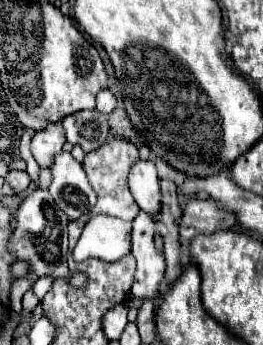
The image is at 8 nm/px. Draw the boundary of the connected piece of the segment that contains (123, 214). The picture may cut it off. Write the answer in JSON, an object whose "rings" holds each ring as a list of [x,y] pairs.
{"rings":[[[112,136],[100,146],[98,150],[92,150],[84,156],[84,170],[88,174],[88,180],[92,182],[92,188],[98,190],[98,214],[110,214],[122,220],[134,220],[140,212],[138,204],[134,202],[130,188],[128,188],[128,170],[130,164],[138,158],[138,146],[122,136]]]}

